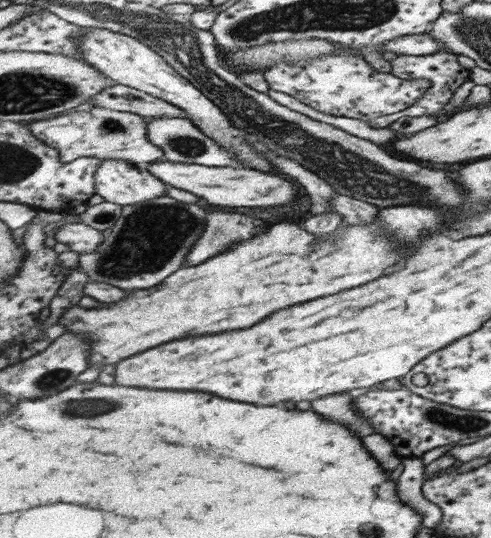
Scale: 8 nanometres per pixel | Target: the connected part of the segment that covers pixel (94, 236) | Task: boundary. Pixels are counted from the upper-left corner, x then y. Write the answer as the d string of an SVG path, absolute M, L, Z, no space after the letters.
M83 223L59 225L54 234L57 242L65 243L75 253L95 252L103 244L103 233Z

